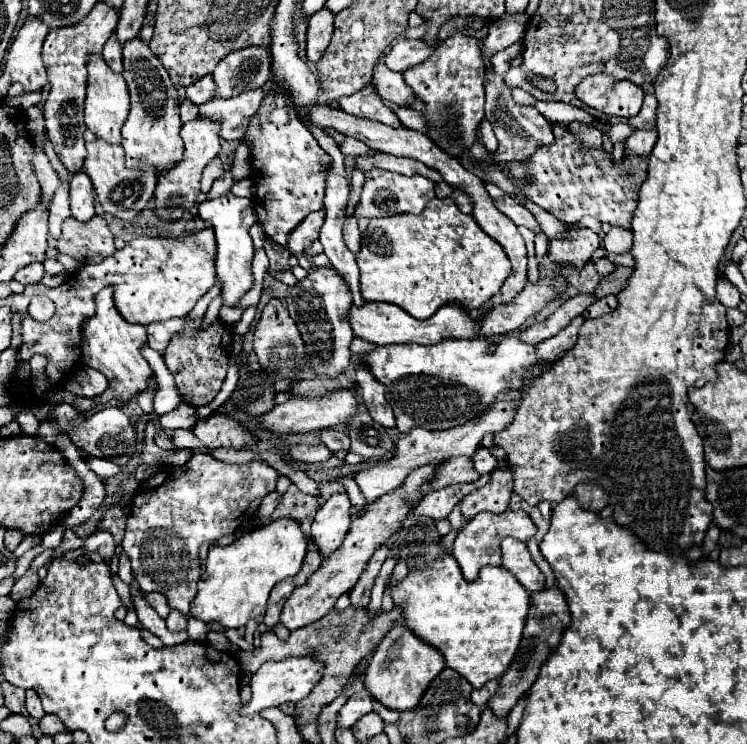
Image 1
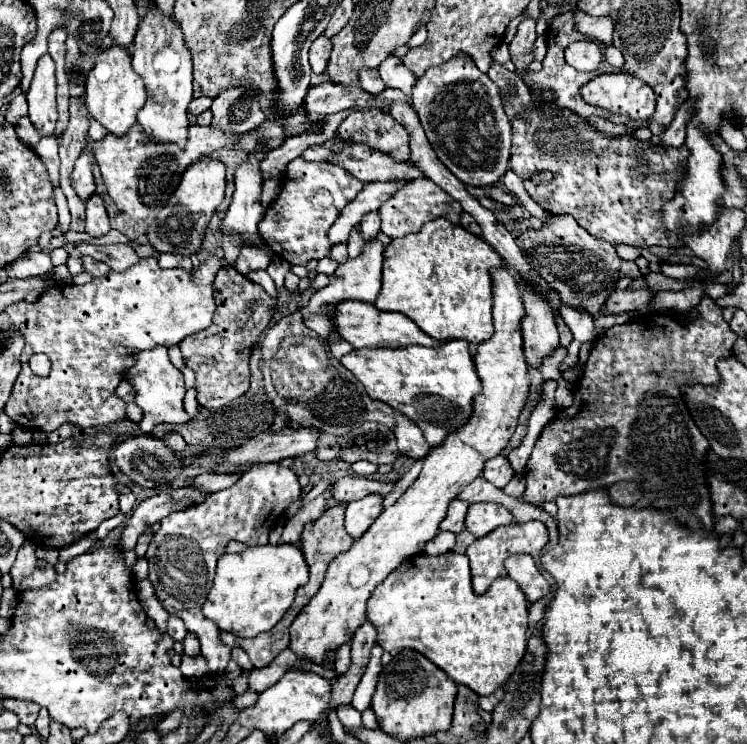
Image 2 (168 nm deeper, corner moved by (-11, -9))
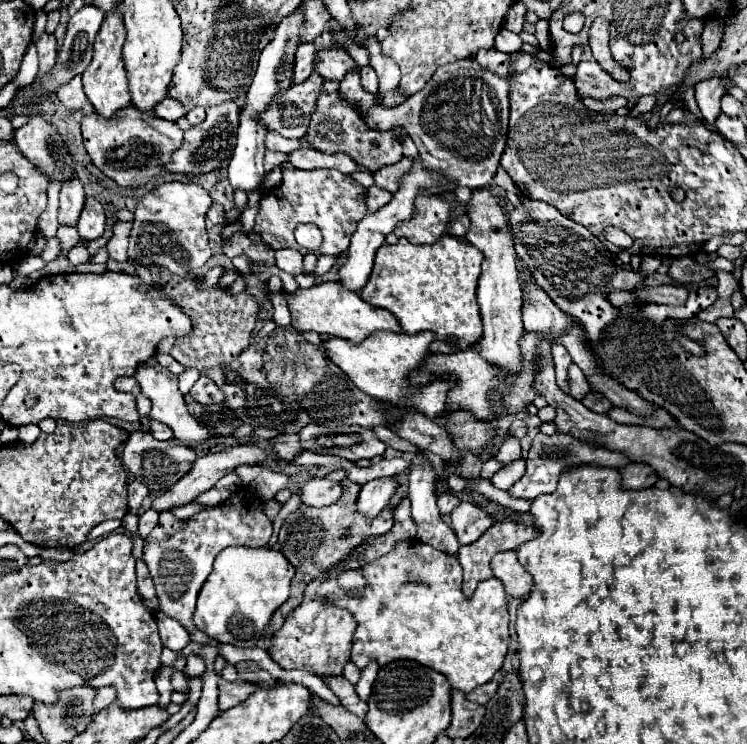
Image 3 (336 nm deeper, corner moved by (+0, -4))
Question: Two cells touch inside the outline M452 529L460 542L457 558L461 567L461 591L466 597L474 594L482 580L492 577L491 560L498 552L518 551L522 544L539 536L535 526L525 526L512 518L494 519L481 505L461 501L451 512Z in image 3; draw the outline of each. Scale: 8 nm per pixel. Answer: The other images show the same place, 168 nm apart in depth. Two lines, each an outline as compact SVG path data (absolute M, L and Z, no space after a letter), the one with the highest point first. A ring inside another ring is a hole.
M461 501L451 512L452 529L460 545L471 544L483 535L495 522L491 514L481 505L474 502Z
M512 518L496 519L496 522L486 530L475 542L460 545L457 558L461 567L461 591L466 597L474 594L476 586L482 580L492 577L491 560L498 552L518 551L522 544L539 536L539 529L535 526L525 526Z

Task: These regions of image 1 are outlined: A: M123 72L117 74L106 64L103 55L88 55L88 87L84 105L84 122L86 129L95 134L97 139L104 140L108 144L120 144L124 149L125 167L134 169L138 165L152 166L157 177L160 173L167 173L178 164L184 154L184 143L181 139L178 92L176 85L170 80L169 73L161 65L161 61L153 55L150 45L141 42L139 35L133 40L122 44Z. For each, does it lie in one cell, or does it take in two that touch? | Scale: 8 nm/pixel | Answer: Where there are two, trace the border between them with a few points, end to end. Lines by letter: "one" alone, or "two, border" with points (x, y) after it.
A: two, border (122, 74), (122, 78), (127, 86), (129, 109), (120, 131), (121, 144)

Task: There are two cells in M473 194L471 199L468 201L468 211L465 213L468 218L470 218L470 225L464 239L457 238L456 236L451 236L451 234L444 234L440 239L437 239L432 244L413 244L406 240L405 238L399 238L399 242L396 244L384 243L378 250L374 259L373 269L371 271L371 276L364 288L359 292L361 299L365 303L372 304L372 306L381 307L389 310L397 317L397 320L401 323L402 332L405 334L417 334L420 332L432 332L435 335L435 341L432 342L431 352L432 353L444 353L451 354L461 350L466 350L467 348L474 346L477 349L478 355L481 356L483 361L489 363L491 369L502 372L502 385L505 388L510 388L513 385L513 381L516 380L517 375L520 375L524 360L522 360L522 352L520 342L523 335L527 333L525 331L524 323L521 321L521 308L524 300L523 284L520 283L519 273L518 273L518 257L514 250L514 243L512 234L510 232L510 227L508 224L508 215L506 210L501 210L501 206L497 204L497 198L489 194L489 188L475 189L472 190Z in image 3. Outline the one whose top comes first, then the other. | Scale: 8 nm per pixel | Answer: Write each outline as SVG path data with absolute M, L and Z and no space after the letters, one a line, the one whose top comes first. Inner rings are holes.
M489 188L472 190L468 201L470 225L464 239L482 252L481 272L476 288L476 298L483 324L483 336L474 348L483 361L489 363L491 369L502 372L502 385L510 388L517 375L520 375L524 360L520 342L525 331L521 321L521 308L524 300L523 284L520 283L518 273L518 257L514 250L514 243L506 210L501 210L497 198L489 194Z
M444 234L440 239L437 239L432 244L413 244L406 240L405 238L399 238L399 242L396 244L384 243L378 250L374 259L373 269L371 271L371 276L364 288L359 292L361 299L365 303L372 304L372 306L381 307L389 310L397 317L397 320L401 323L402 332L405 334L417 334L420 332L432 332L435 335L435 341L432 342L431 352L432 353L444 353L451 354L461 350L466 350L467 348L477 345L477 341L483 336L483 324L482 318L479 310L478 300L476 298L476 288L478 286L478 279L481 272L481 261L483 260L482 252L478 248L475 248L473 244L467 242L465 239L457 238L456 236L451 236L451 234Z

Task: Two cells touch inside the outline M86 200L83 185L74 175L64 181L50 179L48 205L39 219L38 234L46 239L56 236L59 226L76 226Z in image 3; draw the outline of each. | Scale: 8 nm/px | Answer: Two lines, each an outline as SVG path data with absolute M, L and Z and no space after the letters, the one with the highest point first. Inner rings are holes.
M74 175L62 181L60 186L59 222L76 226L86 200L83 185L78 176Z
M50 179L48 185L48 205L45 212L41 214L39 219L38 234L41 234L46 239L56 236L59 229L59 205L60 205L60 186L62 181Z

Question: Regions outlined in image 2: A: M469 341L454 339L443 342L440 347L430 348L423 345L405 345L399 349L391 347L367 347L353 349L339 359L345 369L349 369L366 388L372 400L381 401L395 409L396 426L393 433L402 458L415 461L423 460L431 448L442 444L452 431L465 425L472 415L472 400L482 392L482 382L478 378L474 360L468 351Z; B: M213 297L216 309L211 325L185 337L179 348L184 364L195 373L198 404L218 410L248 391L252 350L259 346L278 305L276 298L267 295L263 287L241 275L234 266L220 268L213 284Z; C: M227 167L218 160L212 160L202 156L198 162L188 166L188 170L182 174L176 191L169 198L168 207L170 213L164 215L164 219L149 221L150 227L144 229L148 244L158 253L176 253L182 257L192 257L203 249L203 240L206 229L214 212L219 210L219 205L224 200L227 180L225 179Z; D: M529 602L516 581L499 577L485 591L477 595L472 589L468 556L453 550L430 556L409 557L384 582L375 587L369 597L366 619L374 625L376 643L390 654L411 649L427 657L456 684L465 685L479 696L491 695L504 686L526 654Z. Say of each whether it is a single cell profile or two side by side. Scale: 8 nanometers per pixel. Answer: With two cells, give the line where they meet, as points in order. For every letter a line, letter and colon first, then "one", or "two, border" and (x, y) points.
A: two, border (395, 411), (398, 410), (407, 416), (420, 429), (424, 440), (431, 447)
B: one
C: one
D: one

